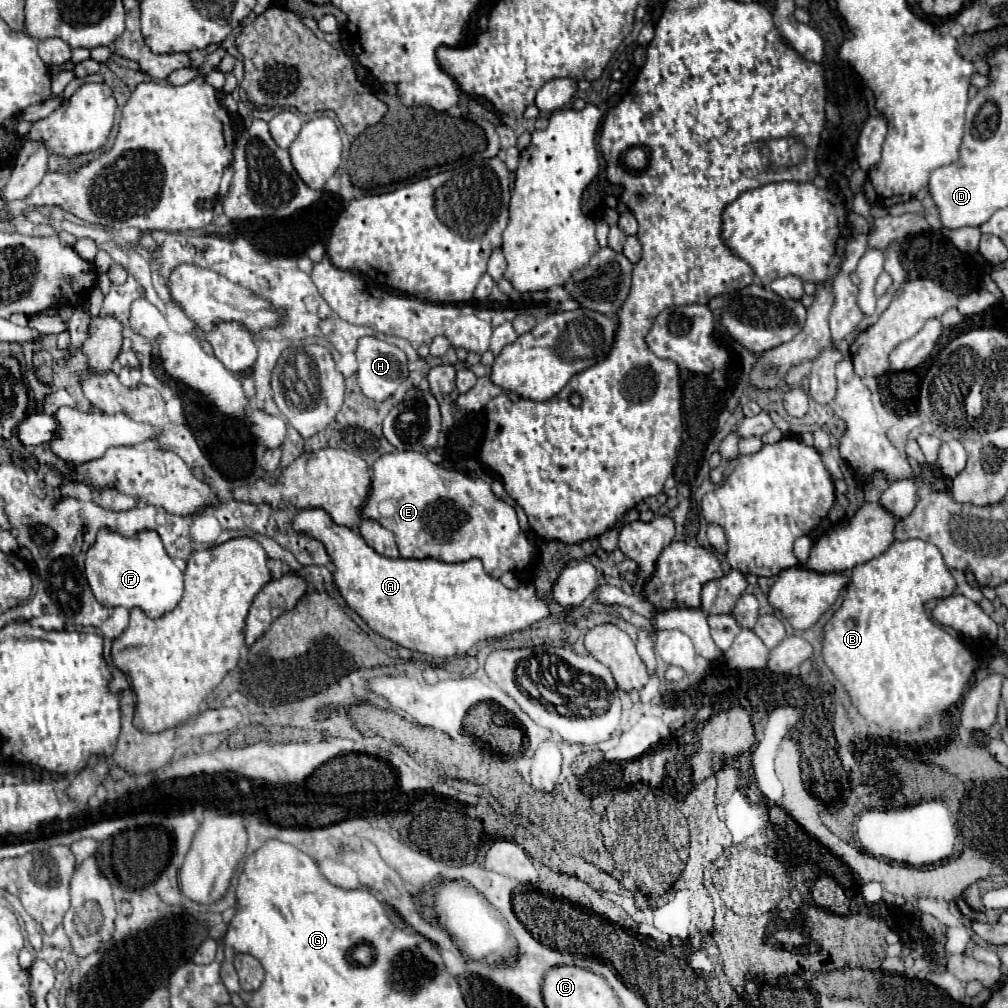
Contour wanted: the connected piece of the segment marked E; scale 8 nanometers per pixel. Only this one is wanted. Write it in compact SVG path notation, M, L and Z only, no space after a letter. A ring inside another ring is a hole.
M392 452L384 454L374 462L372 484L364 506L360 508L364 518L372 518L388 528L396 536L396 544L402 558L434 558L442 562L464 562L468 558L480 558L484 570L494 578L500 578L504 572L514 572L520 582L530 580L528 572L534 564L534 544L520 530L518 518L512 506L498 500L490 484L480 478L468 478L460 472L446 470L434 462L430 462L420 452Z

